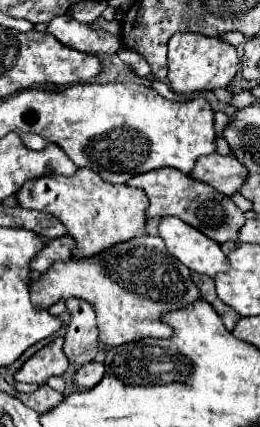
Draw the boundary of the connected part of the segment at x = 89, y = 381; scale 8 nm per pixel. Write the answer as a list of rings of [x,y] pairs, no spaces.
[[[88,362],[84,366],[80,366],[74,374],[74,382],[80,388],[92,388],[100,382],[100,378],[104,376],[104,364],[100,362]]]

